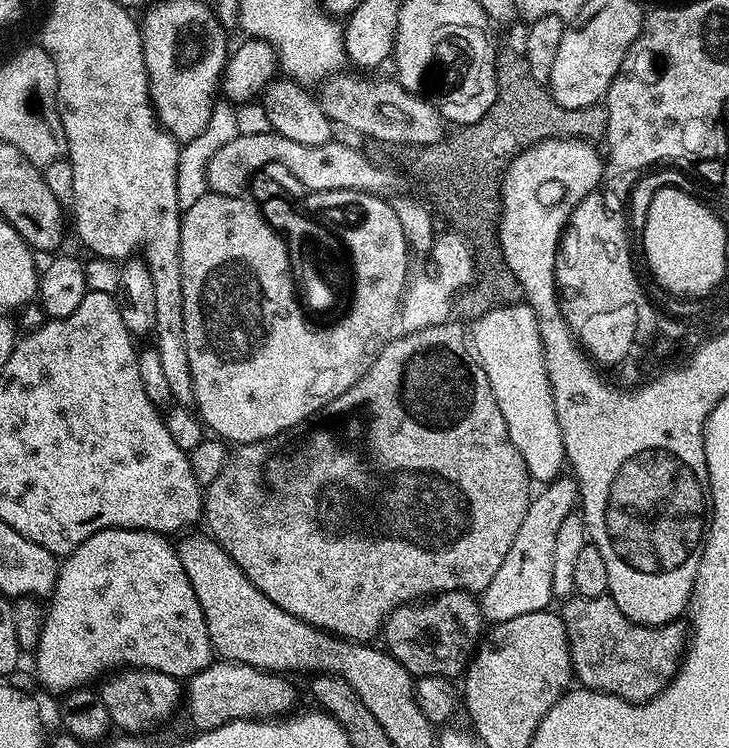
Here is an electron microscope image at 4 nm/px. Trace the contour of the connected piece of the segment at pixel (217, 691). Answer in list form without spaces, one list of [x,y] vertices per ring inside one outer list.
[[[213,662],[206,670],[194,674],[186,684],[186,708],[188,716],[196,730],[217,728],[231,720],[271,720],[283,717],[293,711],[292,703],[296,700],[296,692],[292,689],[291,679],[263,668],[251,668],[245,664],[231,662]]]

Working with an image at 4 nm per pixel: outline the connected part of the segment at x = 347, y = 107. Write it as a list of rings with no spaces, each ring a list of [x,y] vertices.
[[[360,74],[344,75],[337,75],[318,88],[322,110],[333,125],[340,127],[341,124],[360,136],[381,140],[384,144],[413,144],[412,148],[416,150],[445,137],[446,121],[440,115],[439,107],[431,99],[416,96],[420,94],[402,86],[399,79],[363,80]]]

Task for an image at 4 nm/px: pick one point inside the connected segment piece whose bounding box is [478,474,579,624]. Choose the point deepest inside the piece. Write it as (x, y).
(523, 584)

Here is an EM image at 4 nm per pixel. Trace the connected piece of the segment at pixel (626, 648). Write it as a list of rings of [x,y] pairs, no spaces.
[[[607,594],[598,598],[568,598],[563,604],[564,609],[559,609],[558,615],[564,621],[564,629],[568,635],[572,671],[583,687],[614,694],[631,704],[644,704],[657,696],[676,677],[686,647],[686,628],[685,625],[683,628],[683,623],[659,624],[657,628],[634,624],[626,618],[626,614],[622,614],[622,610],[618,610],[618,606]]]

